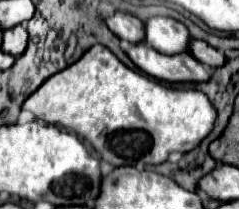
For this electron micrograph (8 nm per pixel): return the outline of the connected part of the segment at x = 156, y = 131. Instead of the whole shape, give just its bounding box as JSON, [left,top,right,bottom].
[23,45,215,167]

